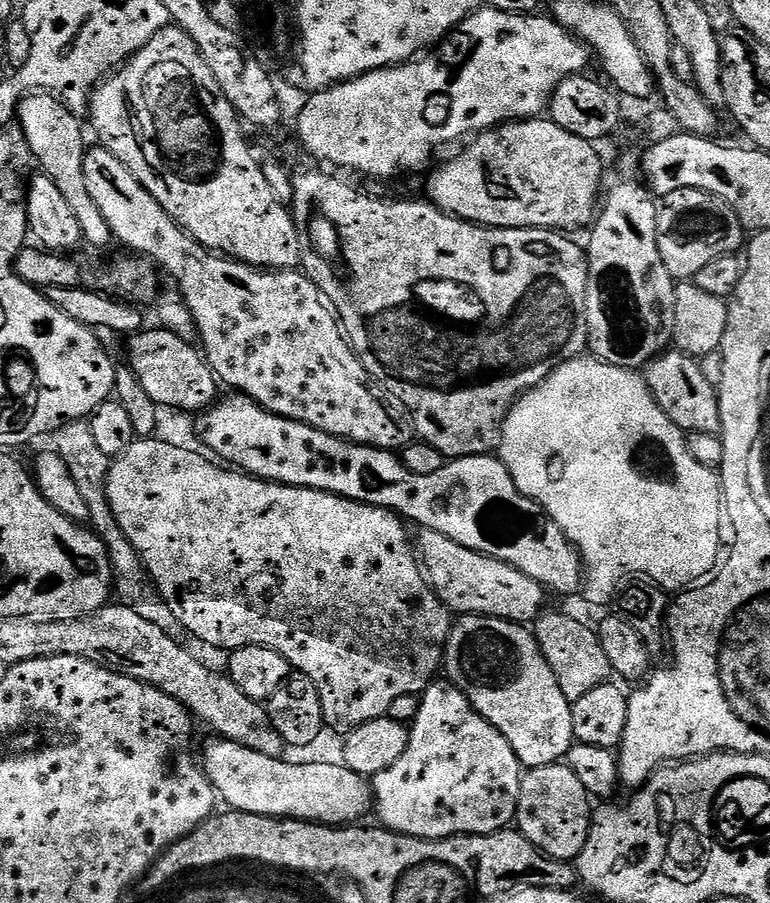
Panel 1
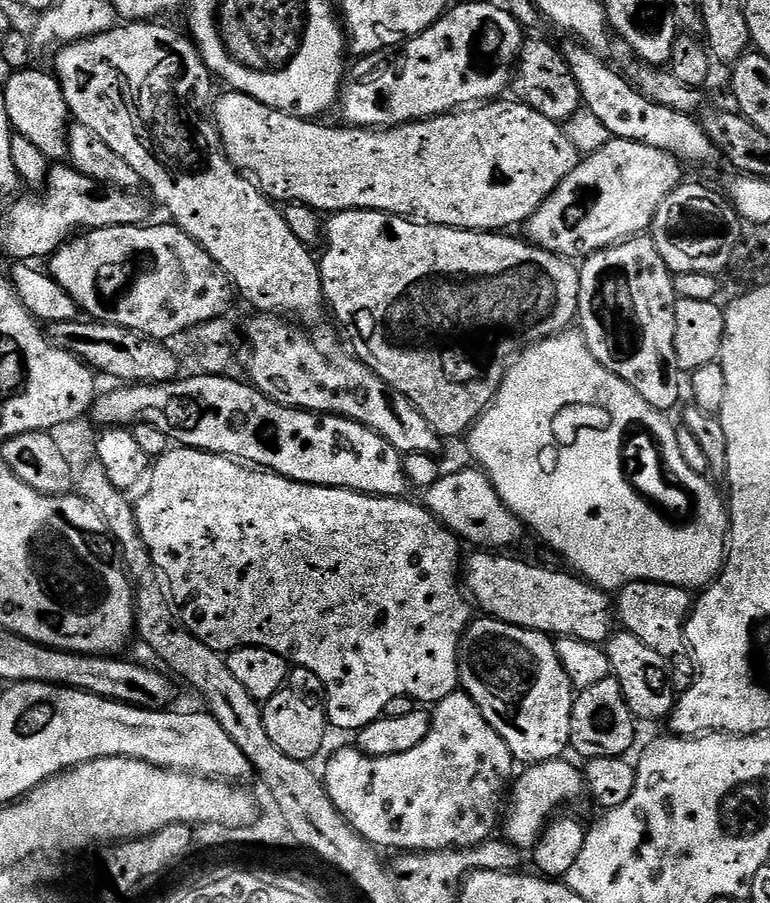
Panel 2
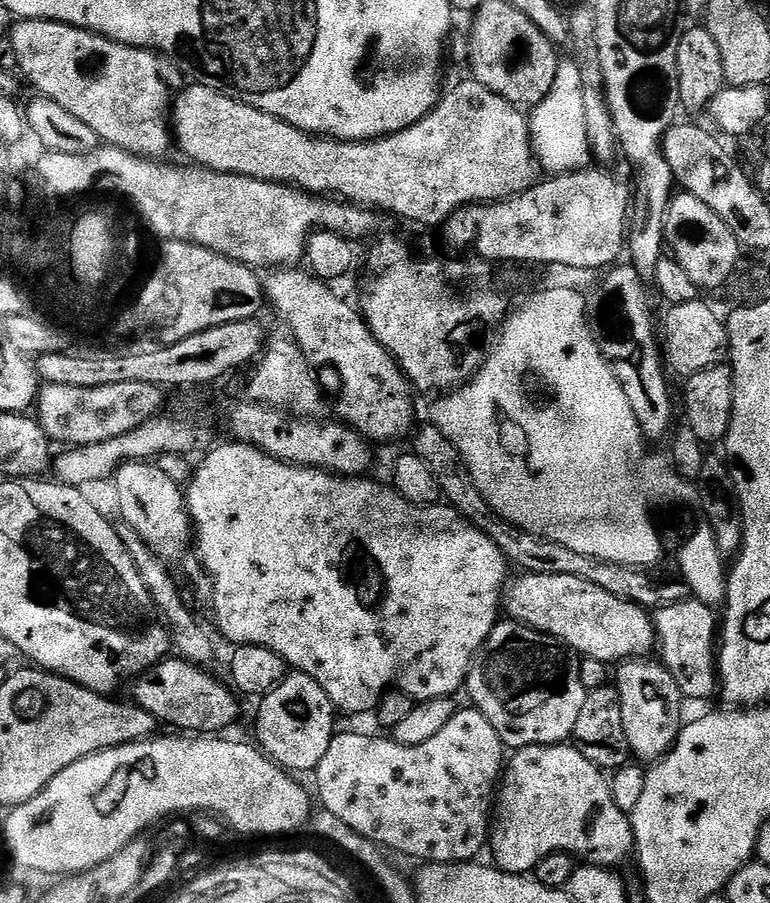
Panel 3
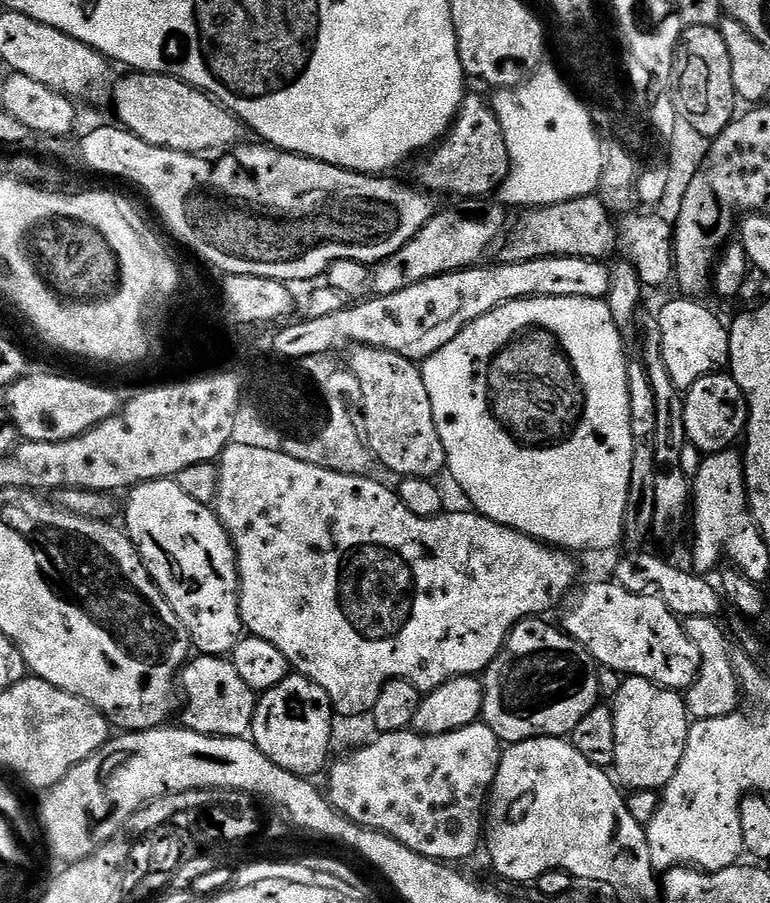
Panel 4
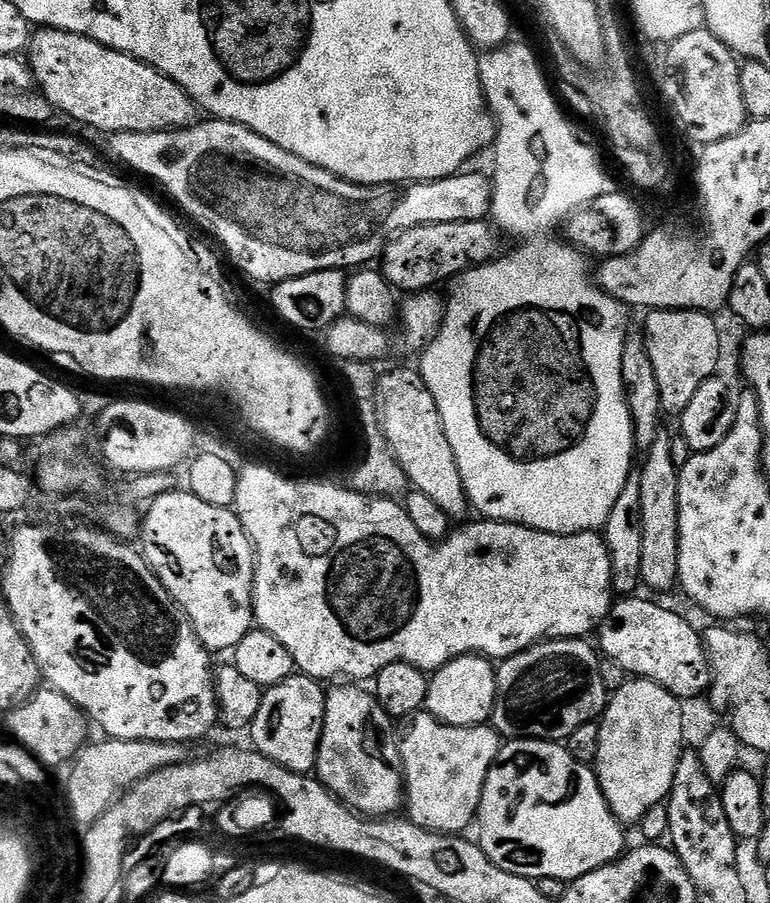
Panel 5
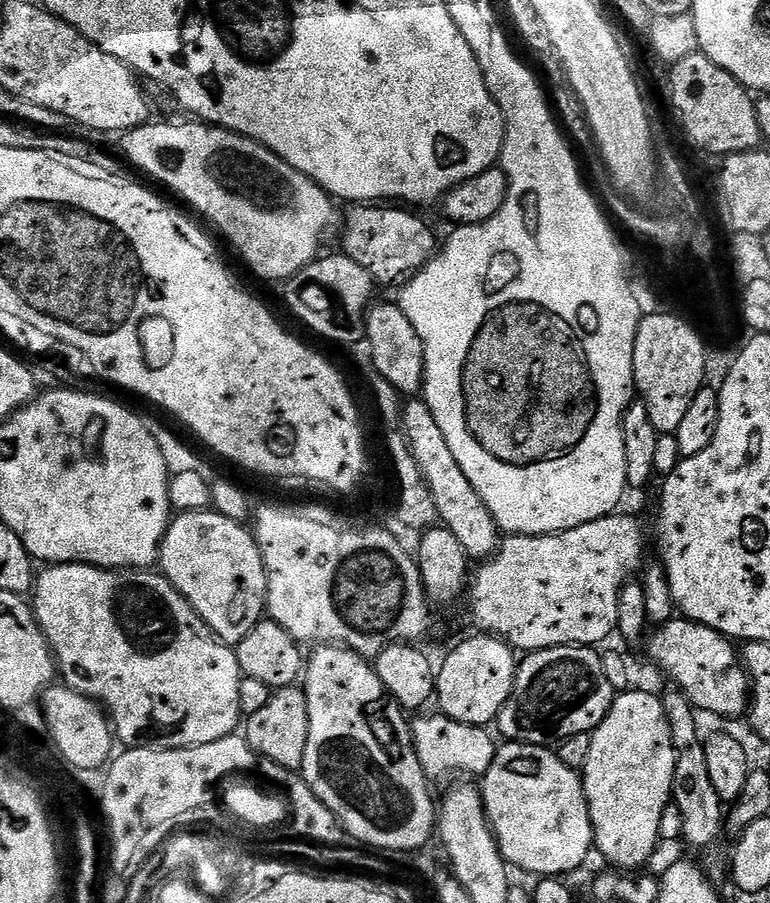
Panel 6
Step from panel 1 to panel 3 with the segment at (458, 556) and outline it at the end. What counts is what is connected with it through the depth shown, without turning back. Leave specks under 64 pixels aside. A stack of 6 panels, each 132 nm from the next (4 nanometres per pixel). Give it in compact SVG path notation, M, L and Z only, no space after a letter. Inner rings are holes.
M524 572L507 585L502 601L507 619L517 624L545 632L568 644L581 657L598 658L609 666L617 662L644 658L657 647L656 626L653 617L634 602L614 598L602 586L574 578L570 574L538 574Z

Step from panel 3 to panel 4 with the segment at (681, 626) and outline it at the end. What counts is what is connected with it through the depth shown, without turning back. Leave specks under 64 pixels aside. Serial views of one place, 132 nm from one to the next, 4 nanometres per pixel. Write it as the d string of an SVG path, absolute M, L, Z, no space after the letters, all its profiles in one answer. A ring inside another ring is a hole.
M690 616L683 621L686 634L690 642L698 646L700 655L700 672L696 675L694 683L686 690L688 715L693 721L729 716L731 712L737 711L742 700L742 689L735 674L732 673L728 657L729 641L724 641L724 632L716 623L711 616L706 618Z

